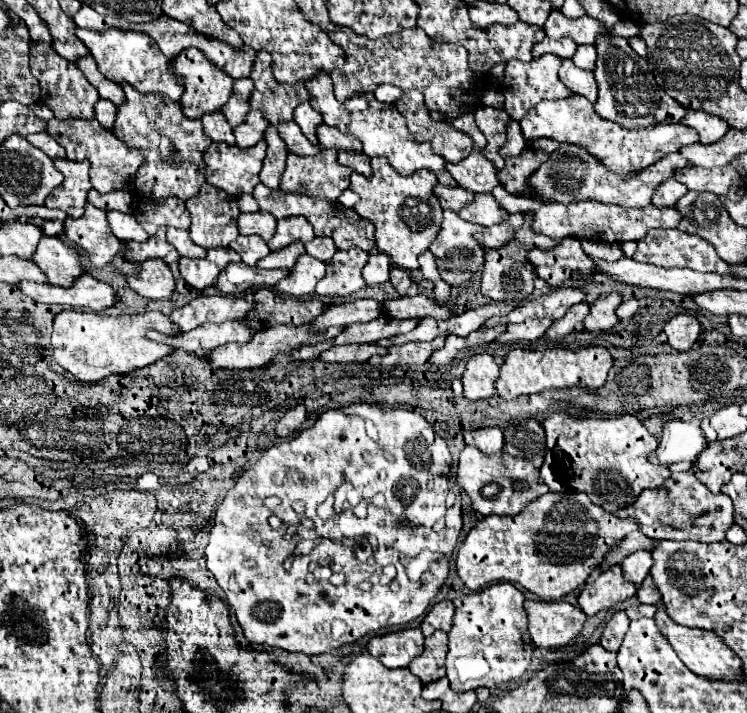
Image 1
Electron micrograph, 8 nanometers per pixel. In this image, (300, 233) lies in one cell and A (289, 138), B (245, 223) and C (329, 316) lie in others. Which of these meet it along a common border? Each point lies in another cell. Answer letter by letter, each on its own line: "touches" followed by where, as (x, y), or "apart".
A: apart
B: touches (275, 230)
C: apart

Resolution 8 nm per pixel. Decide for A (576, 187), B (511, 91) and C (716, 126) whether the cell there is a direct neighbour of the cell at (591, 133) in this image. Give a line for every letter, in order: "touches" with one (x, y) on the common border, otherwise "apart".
A: touches (612, 170)
B: touches (542, 101)
C: touches (691, 128)

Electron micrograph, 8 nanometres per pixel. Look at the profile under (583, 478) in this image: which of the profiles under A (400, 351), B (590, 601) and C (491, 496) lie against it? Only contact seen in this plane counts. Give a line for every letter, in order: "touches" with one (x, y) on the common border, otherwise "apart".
A: apart
B: apart
C: touches (541, 481)

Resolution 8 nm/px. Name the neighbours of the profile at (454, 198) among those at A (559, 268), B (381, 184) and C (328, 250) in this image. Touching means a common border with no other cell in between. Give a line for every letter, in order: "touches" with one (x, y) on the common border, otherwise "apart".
A: apart
B: touches (437, 197)
C: apart

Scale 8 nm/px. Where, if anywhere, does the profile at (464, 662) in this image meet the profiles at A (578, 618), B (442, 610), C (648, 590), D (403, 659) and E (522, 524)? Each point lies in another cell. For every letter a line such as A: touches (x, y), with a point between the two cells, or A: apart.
A: touches (527, 627)
B: touches (453, 616)
C: apart
D: apart
E: touches (493, 583)

